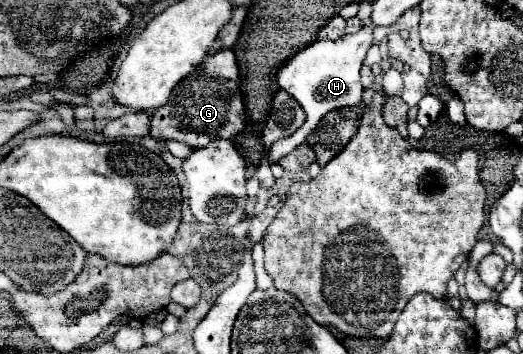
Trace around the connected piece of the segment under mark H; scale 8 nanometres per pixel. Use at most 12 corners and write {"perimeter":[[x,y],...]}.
{"perimeter":[[374,28],[316,40],[292,56],[276,84],[308,118],[269,150],[302,144],[326,112],[362,104],[360,68]]}

